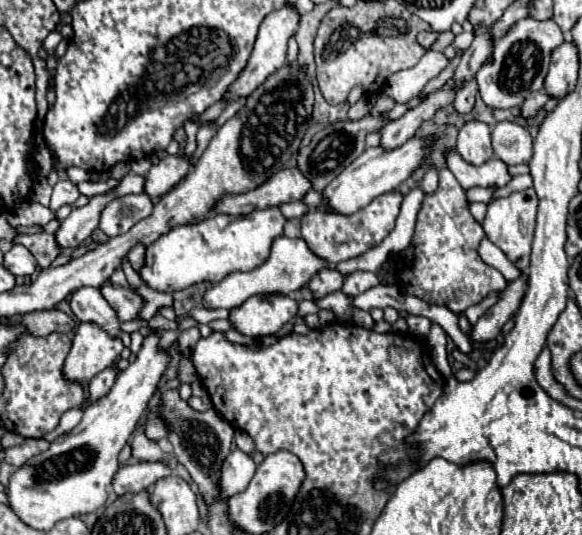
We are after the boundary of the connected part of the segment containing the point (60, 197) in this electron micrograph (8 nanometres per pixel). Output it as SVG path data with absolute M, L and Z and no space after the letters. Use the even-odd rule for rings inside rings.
M59 180L59 182L53 186L49 208L51 208L51 210L59 210L63 204L75 204L79 196L81 196L81 194L79 194L79 190L77 190L77 186L75 186L73 182L69 182L69 180Z

